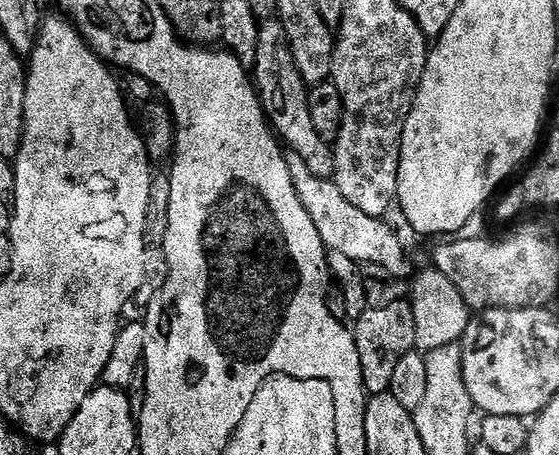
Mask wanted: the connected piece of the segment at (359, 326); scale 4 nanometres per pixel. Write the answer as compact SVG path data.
M394 299L393 303L381 310L366 310L355 324L357 353L363 370L365 391L370 397L384 396L389 392L395 368L403 357L417 348L415 314L408 299Z

